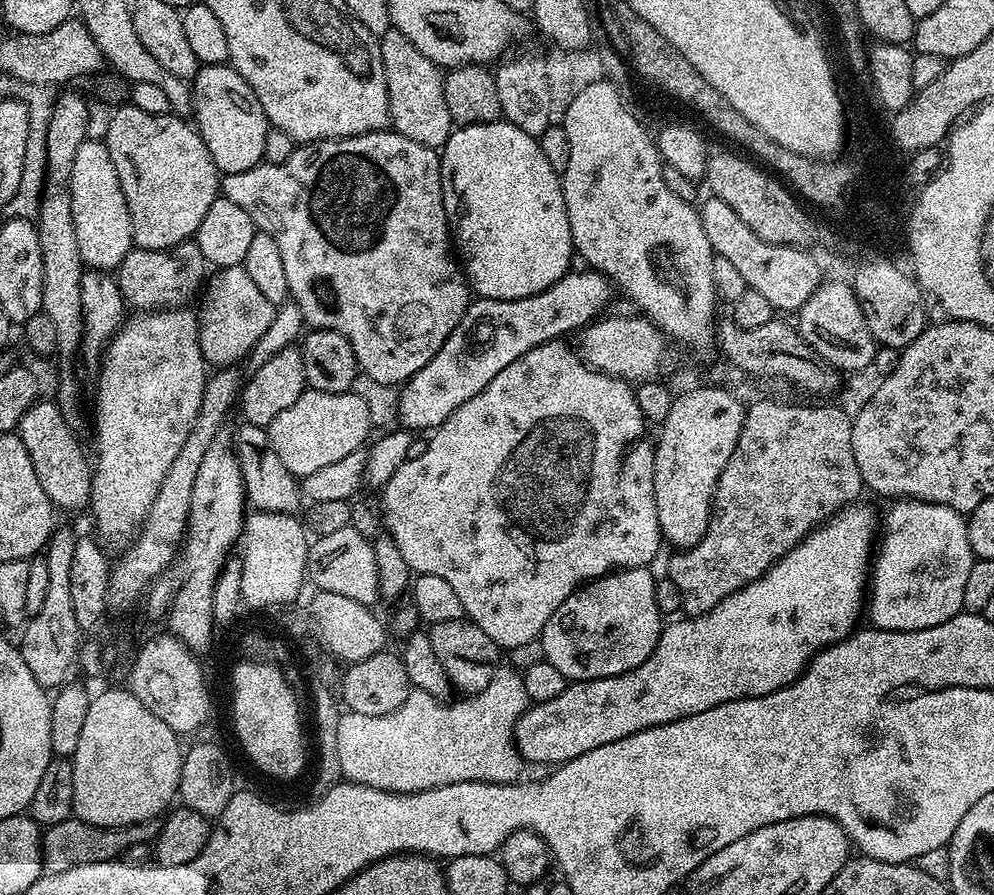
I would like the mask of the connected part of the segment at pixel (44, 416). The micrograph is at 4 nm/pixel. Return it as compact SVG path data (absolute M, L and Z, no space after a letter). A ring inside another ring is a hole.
M47 398L41 399L22 418L18 435L26 446L26 454L30 454L30 462L34 462L34 474L38 474L38 482L42 482L42 490L46 490L46 498L57 508L89 507L92 498L93 465L84 457L84 448L78 437L72 433L73 425L65 418L59 403L52 404Z

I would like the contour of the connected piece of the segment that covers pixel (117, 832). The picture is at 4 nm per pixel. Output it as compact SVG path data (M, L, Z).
M69 818L57 824L49 824L43 829L40 842L44 872L74 870L74 866L86 866L90 862L119 860L130 850L130 846L151 845L158 838L158 834L162 834L163 825L163 819L160 818L117 828L94 826L79 818Z

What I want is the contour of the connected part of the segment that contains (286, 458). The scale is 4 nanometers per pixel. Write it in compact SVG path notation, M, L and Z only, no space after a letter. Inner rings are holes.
M308 388L294 406L282 410L274 422L266 425L274 454L282 458L282 466L286 466L293 476L303 478L314 474L316 470L322 470L322 466L330 466L346 458L346 454L354 454L365 447L364 439L372 428L372 412L367 402L356 395L355 391L322 394Z

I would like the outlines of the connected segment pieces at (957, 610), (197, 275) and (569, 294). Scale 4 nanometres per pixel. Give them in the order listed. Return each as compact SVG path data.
M897 499L882 512L882 531L878 536L878 551L874 556L874 583L870 588L870 603L866 616L871 627L887 632L917 632L930 626L942 626L950 618L965 611L963 595L966 578L970 575L973 554L970 550L968 522L950 506L931 504L921 500Z
M185 242L166 250L146 250L133 247L118 269L120 289L125 301L136 310L182 308L197 299L206 280L206 261L194 242Z
M569 270L558 282L554 282L554 286L526 298L517 300L473 299L468 309L462 314L458 326L454 326L446 342L442 342L438 354L434 354L434 358L430 358L430 362L426 362L422 370L418 370L411 378L405 380L399 389L399 392L401 391L400 401L396 404L396 412L400 415L401 422L404 423L401 425L408 430L439 428L447 422L450 414L454 414L454 410L458 410L458 406L470 402L474 394L486 390L486 386L490 386L490 382L494 382L494 378L498 378L498 374L502 374L502 370L506 370L510 362L522 358L522 354L534 350L534 346L542 346L551 340L567 337L567 332L579 333L581 329L597 319L605 311L603 308L611 302L614 285L598 271L576 271Z

